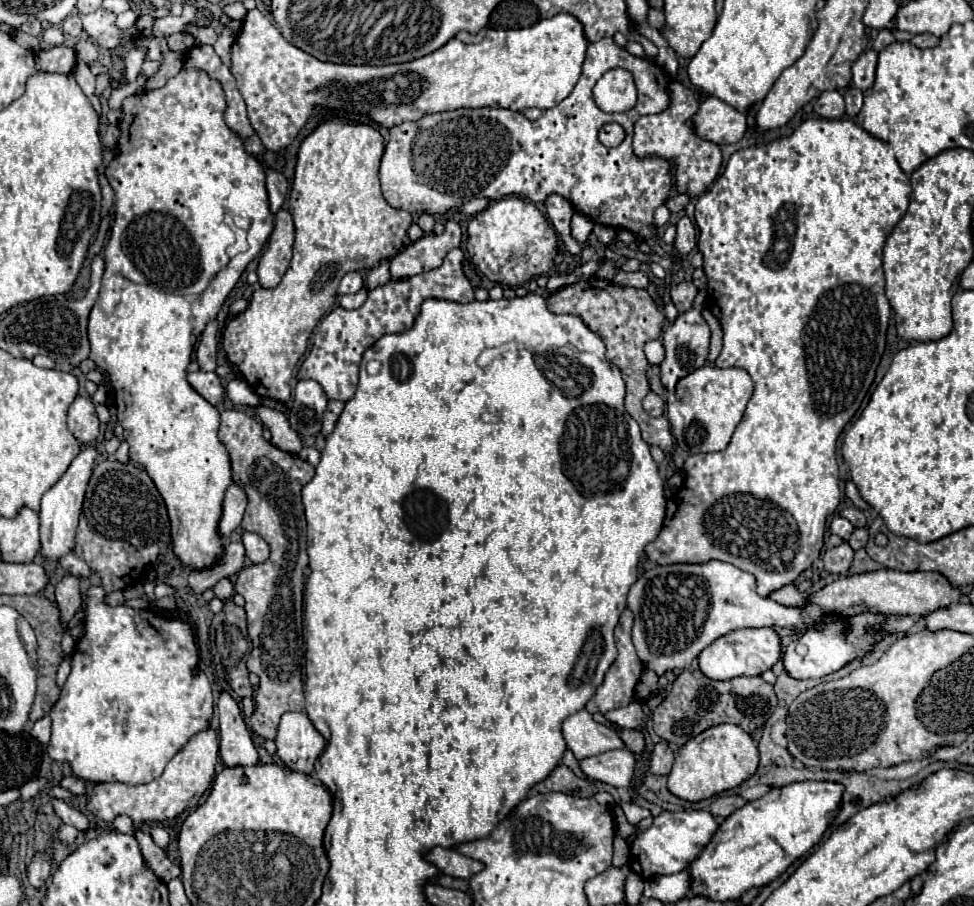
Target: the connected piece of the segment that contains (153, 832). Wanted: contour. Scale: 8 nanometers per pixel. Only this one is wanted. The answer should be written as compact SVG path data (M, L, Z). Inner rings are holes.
M154 824L154 826L150 828L150 836L152 836L152 840L154 840L160 848L166 848L166 846L168 846L170 836L168 836L168 830L166 830L162 824Z

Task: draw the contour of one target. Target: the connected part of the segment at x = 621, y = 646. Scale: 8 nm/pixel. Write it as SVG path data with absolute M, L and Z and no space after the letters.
M624 610L620 620L618 620L618 626L614 630L614 638L616 638L616 648L618 648L618 658L612 662L612 666L608 668L606 676L604 676L604 682L598 686L594 698L586 704L586 710L588 712L600 712L600 714L606 714L608 710L616 710L616 708L624 708L628 706L632 700L634 700L634 692L636 692L636 684L644 672L644 664L640 662L636 650L634 650L634 644L632 644L632 614L630 610Z

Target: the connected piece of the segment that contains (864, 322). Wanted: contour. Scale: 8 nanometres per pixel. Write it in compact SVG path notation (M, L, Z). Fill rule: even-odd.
M812 118L800 124L790 136L780 138L768 146L754 146L754 148L734 152L722 176L698 198L694 220L700 232L698 250L704 254L704 274L708 280L706 308L720 320L724 330L724 348L714 364L718 368L744 368L754 380L754 394L726 450L708 452L708 454L690 454L686 458L684 462L686 478L684 478L684 488L680 490L676 512L666 514L662 532L654 542L646 546L644 552L648 560L656 564L704 564L710 560L722 560L744 572L754 574L758 594L766 598L774 590L792 584L820 556L824 544L826 520L836 512L840 504L836 440L844 430L844 426L860 408L884 352L886 328L890 320L890 304L884 296L882 248L886 244L886 238L894 230L894 226L906 214L910 194L912 194L910 178L900 168L894 150L888 142L872 136L850 118L838 118L838 120ZM764 502L774 504L778 508L764 508Z

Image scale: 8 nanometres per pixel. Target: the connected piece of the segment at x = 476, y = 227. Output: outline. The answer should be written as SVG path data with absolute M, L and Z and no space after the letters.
M508 196L492 202L470 220L466 250L488 280L518 288L526 280L540 274L550 274L554 270L556 240L556 232L550 230L548 220L532 202Z

